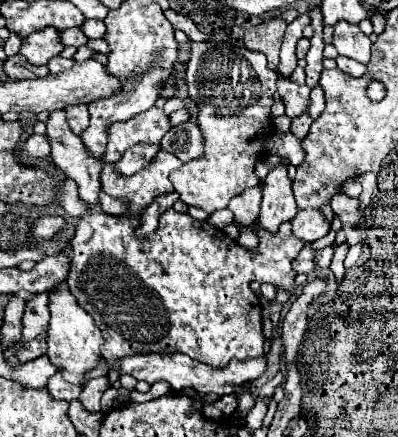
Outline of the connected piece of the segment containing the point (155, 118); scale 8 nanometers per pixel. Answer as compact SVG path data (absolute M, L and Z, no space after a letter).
M157 106L143 114L137 114L135 118L129 118L127 122L111 124L105 156L101 160L117 162L123 156L123 152L135 146L137 142L159 144L169 128L169 116L163 114L163 110L159 110Z

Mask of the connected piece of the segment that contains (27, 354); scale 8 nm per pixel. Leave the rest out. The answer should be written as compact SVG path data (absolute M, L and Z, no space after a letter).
M43 292L36 294L26 302L22 318L23 338L21 338L21 346L17 350L7 350L3 354L11 366L29 362L29 360L39 358L47 352L47 344L45 344L47 324L49 324L47 298L49 298L49 292Z

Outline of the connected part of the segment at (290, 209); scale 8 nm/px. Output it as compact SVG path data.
M279 164L265 178L259 222L255 226L249 226L249 230L253 232L267 230L269 234L277 234L281 222L295 218L297 212L299 210L291 192L291 180L287 176L287 168L285 164Z

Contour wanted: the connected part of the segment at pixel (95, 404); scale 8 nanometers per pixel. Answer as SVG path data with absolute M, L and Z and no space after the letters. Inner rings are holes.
M101 376L101 378L93 378L89 380L83 390L81 390L81 404L87 408L87 410L101 410L99 406L99 400L103 396L103 392L109 388L109 378L107 376Z

